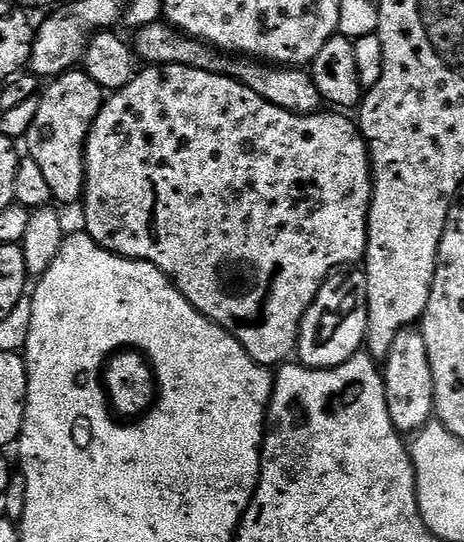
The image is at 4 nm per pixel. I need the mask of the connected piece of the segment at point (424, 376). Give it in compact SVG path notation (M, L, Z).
M411 326L400 330L400 334L396 334L396 339L392 342L392 350L388 350L380 371L386 387L388 418L392 418L394 429L403 434L421 432L435 419L436 413L432 366L428 362L428 346L424 346L424 338L417 327Z

